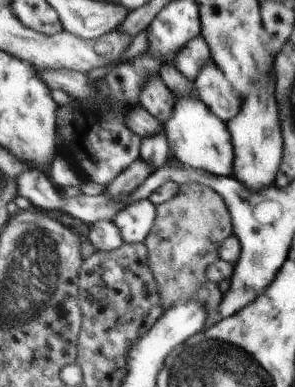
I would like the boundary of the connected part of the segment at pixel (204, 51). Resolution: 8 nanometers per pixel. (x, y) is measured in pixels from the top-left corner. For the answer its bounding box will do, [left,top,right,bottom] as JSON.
[173,35,213,81]

